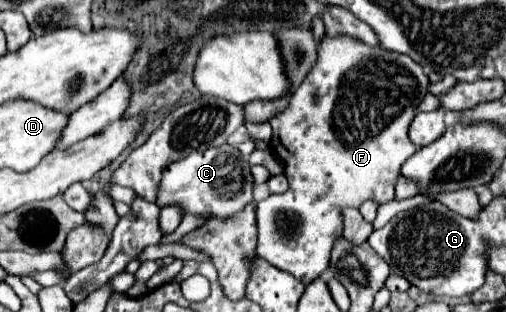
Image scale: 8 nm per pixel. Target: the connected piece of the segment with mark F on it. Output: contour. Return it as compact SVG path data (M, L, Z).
M325 36L317 54L319 60L295 90L287 108L269 120L273 128L271 150L285 160L289 190L271 194L257 204L257 256L293 274L303 284L313 282L327 270L333 236L341 232L341 208L359 208L365 200L383 204L395 198L399 170L403 162L417 152L417 146L407 136L407 128L429 86L423 68L409 56L385 48L365 48L365 44L349 40L349 36Z

